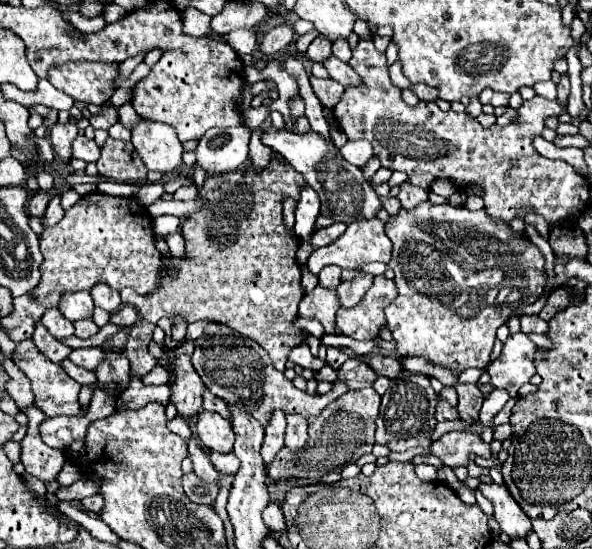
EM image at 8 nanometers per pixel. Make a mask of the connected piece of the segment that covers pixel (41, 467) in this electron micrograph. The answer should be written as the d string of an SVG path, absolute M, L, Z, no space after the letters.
M30 406L28 410L24 410L24 414L28 416L30 422L28 422L26 436L20 442L22 444L22 464L28 474L40 478L42 482L50 482L62 470L66 462L66 454L64 450L50 448L42 442L40 432L38 432L40 422L46 418L42 410L38 410L36 406Z

